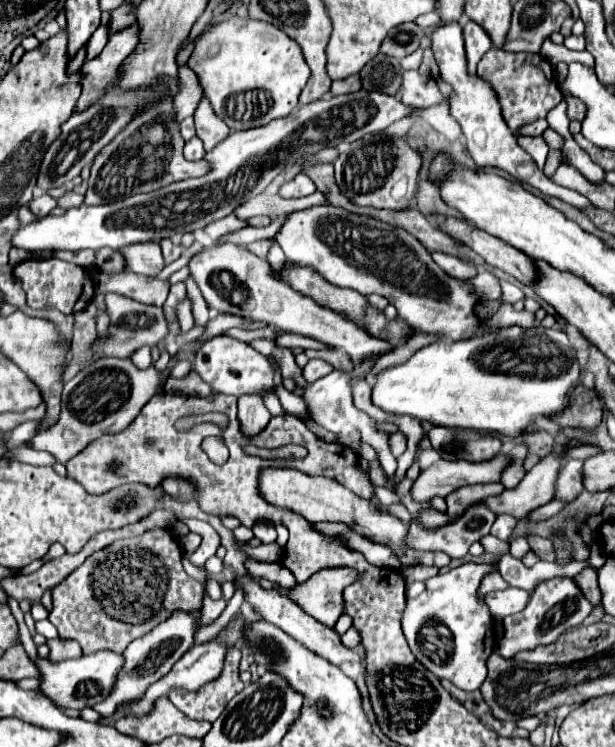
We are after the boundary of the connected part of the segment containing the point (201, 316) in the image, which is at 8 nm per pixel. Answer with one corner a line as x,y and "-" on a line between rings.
192,278
186,280
186,288
188,288
188,296
192,302
192,316
194,316
194,326
206,326
208,322
208,304
202,298
196,282

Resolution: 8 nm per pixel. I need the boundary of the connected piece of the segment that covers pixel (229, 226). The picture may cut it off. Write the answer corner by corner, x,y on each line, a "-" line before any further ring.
230,214
230,216
226,216
226,218
220,218
220,220
212,222
212,224
208,224
208,226
204,228
204,232
206,232
212,240
218,240
220,236
224,236
224,234
228,234
228,232
234,232
234,230
240,230
240,228
244,228
244,226
246,226
244,220
238,220
234,214

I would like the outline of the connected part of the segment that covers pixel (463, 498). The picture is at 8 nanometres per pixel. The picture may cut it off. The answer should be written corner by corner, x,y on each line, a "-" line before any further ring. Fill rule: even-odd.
488,482
488,484
472,484
472,486
462,486
458,490
454,490
452,494
446,496
446,504
448,504
448,514
456,516
460,514
468,504
488,498
490,494
500,494
504,490
504,486
500,482

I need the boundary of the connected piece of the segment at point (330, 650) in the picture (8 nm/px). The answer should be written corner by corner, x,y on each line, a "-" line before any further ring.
244,576
238,582
244,592
246,592
246,602
256,610
256,614
260,614
262,620
272,622
274,626
282,628
286,634
290,634
294,640
298,640
300,644
304,644
308,650
312,650
314,654
326,658
328,662
342,666
342,664
354,664
358,662
358,652
354,648
346,648
338,636
338,632
334,628
324,626
322,622
314,620
312,616
308,616
304,610
300,610
300,606
294,606
292,600
286,600
282,594
276,594
276,590
262,590
258,580
254,576

